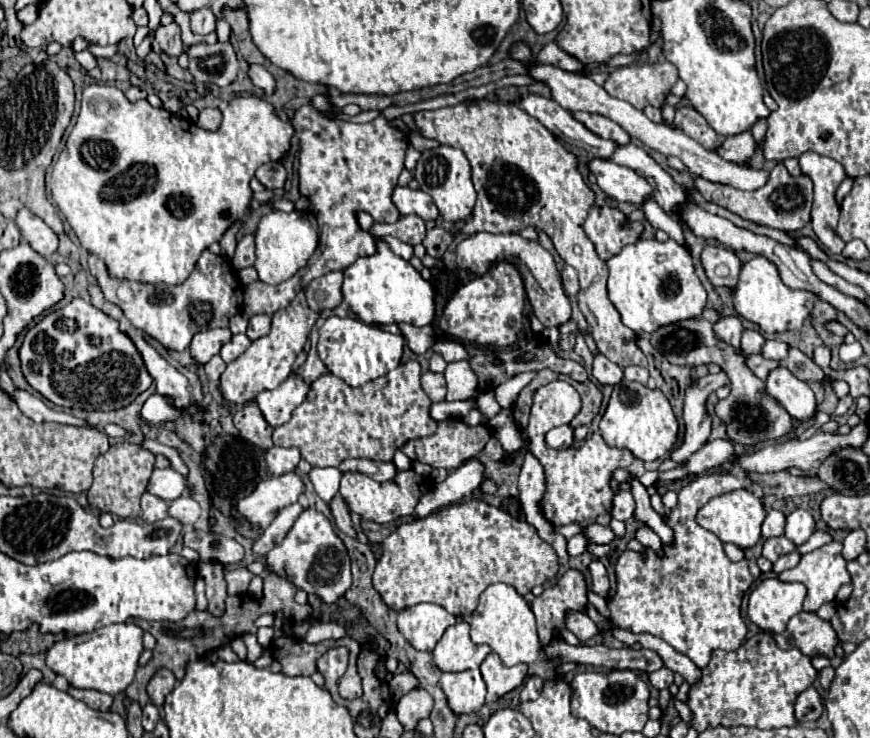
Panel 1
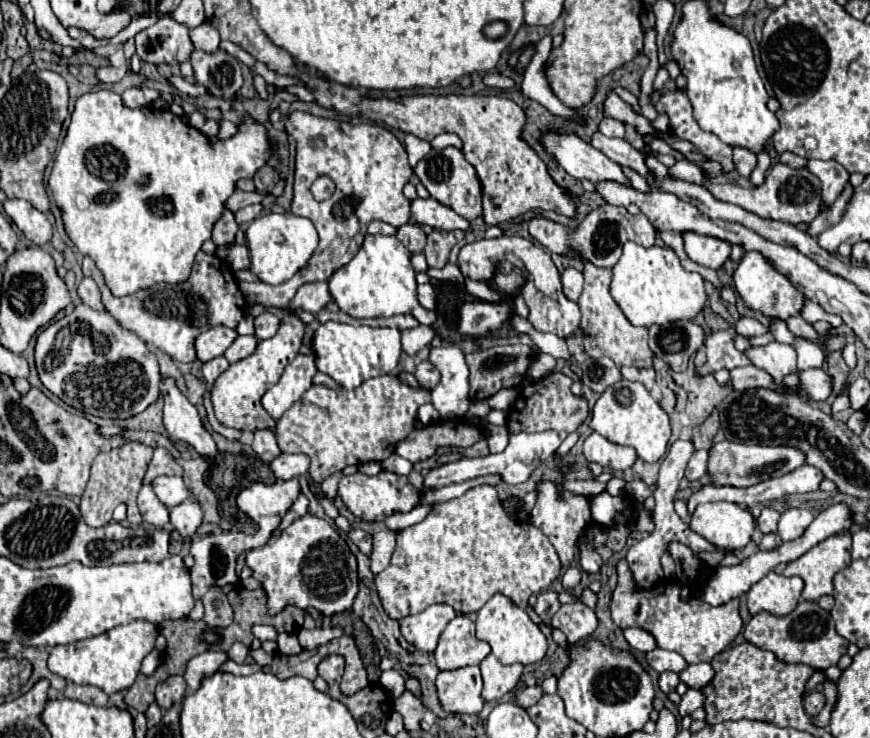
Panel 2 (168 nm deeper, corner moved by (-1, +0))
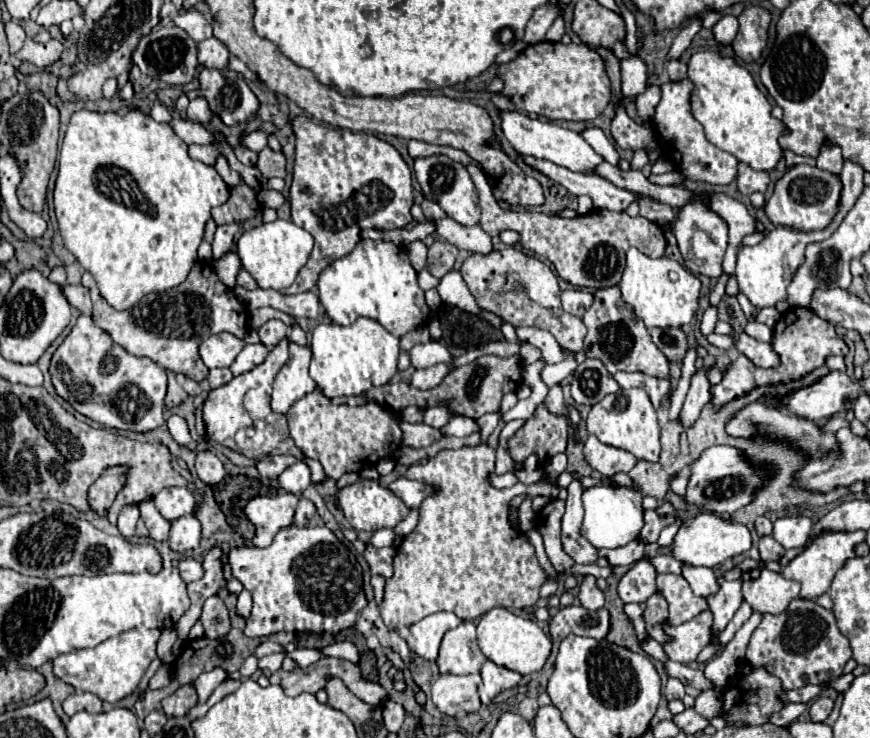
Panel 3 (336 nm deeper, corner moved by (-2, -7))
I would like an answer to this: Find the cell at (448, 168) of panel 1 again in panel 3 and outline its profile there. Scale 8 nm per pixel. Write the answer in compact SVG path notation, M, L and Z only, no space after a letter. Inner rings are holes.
M434 154L428 158L416 158L414 160L414 174L416 180L422 186L422 194L428 200L434 200L444 208L444 212L460 222L462 226L476 226L480 220L480 206L478 206L478 192L470 180L470 174L466 172L464 164L458 164L450 160L448 156Z

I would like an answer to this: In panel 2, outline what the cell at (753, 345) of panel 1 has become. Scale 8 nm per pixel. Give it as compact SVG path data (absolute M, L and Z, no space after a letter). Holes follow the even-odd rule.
M741 317L739 321L737 321L737 333L739 335L743 335L743 337L755 337L755 335L763 335L763 333L767 333L767 327L763 327L757 319L753 319L753 317Z

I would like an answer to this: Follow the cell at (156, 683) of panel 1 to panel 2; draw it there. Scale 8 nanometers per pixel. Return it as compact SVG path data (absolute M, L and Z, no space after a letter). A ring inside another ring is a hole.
M173 675L167 681L159 683L155 689L155 697L157 697L157 705L161 709L169 709L173 703L179 703L187 693L187 683L181 675Z

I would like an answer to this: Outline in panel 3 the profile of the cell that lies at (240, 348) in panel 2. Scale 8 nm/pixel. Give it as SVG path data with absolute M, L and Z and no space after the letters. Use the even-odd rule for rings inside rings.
M248 344L248 346L244 346L244 350L236 356L236 360L230 366L232 374L238 376L238 374L244 374L244 372L252 370L254 366L264 362L266 354L268 354L268 350L264 348L264 344Z

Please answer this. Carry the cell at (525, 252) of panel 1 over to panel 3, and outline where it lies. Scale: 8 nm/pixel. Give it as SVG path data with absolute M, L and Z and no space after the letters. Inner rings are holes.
M518 248L492 250L490 254L472 254L460 268L476 302L502 316L512 326L536 326L548 330L562 348L570 352L582 350L586 326L578 316L572 316L560 306L560 286L554 272L536 256L526 256Z

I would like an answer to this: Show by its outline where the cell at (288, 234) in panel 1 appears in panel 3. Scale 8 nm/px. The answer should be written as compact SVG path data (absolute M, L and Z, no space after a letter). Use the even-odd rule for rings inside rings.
M274 220L258 228L246 230L240 236L236 248L244 270L250 272L250 276L258 282L260 288L272 288L282 292L288 286L292 286L300 268L308 262L314 248L314 238L310 232L306 232L290 220Z

